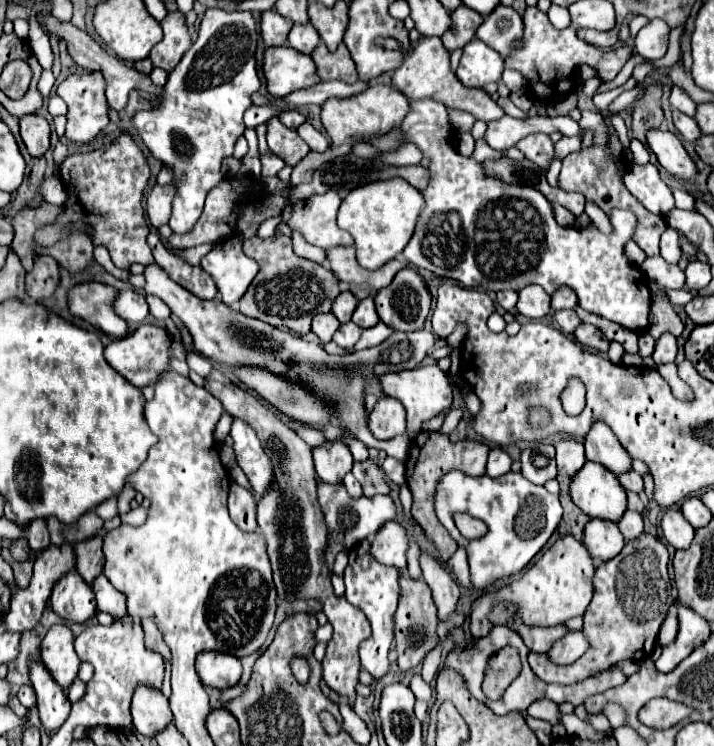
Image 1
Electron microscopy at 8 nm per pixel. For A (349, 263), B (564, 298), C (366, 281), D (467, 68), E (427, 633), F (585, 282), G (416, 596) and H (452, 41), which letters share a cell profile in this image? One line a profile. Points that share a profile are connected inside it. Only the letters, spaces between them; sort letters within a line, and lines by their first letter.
A C
B
D
E G
F
H

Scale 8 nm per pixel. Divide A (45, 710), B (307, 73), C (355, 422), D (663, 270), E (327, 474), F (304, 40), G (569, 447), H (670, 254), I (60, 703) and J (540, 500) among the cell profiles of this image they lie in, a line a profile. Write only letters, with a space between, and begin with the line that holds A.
A I
B
C
D
E
F
G
H
J

